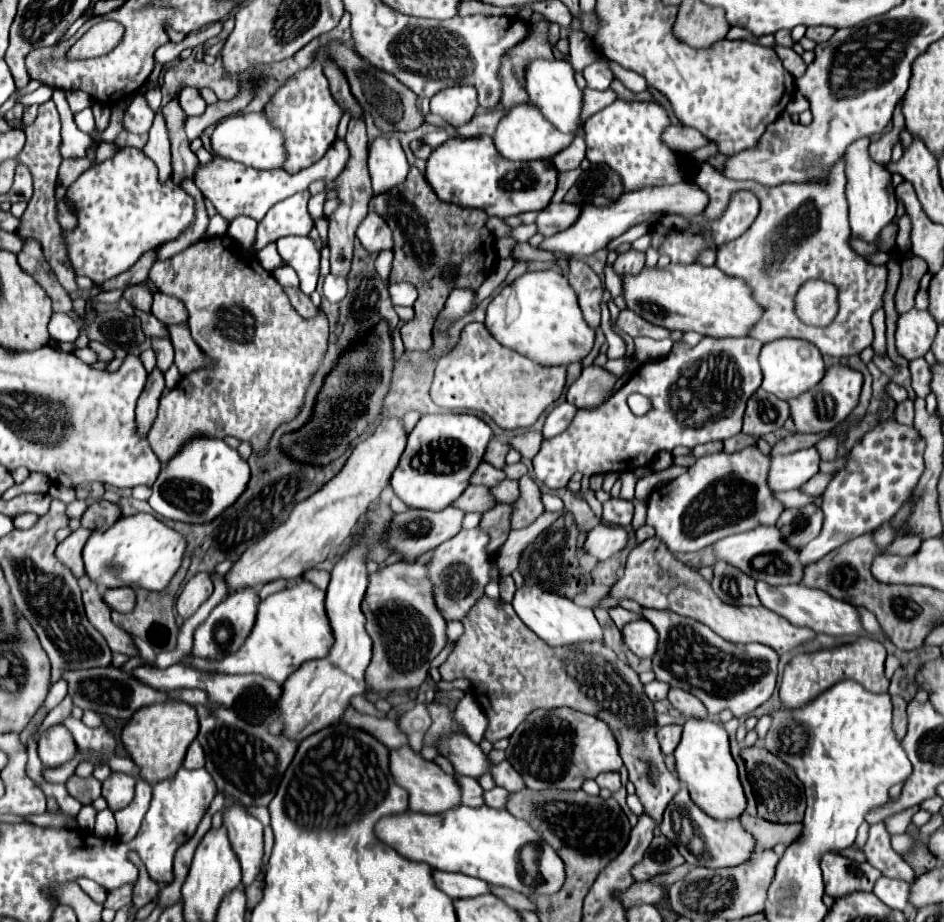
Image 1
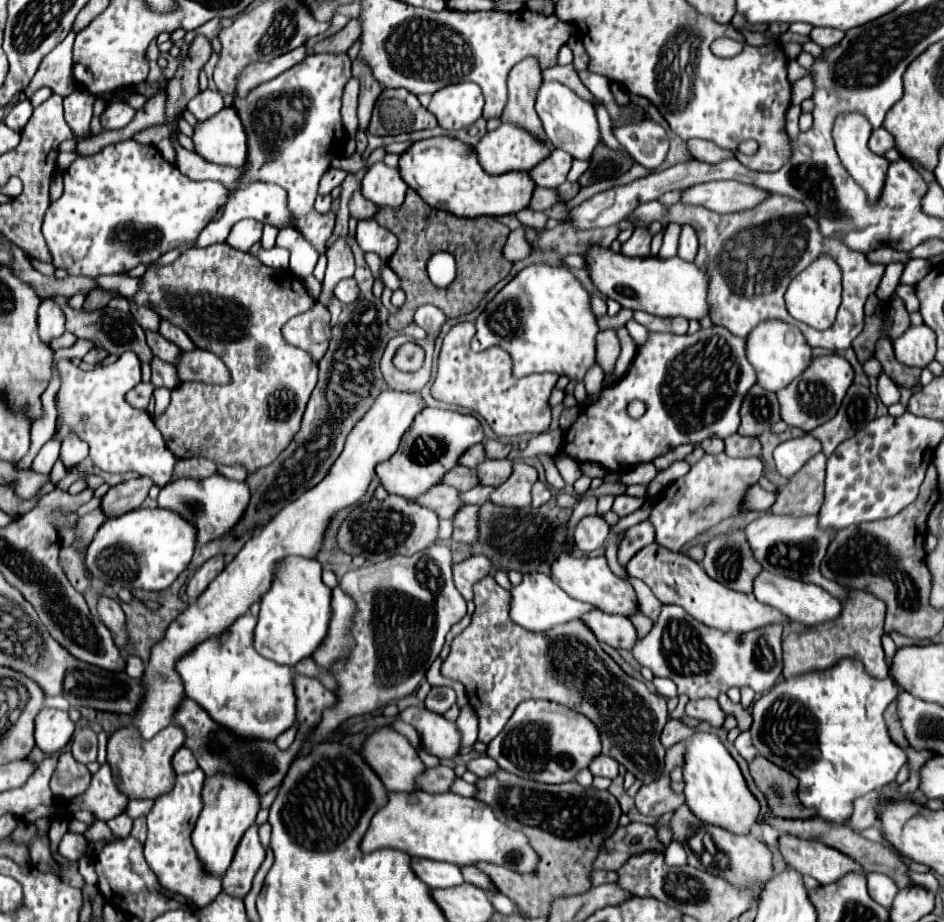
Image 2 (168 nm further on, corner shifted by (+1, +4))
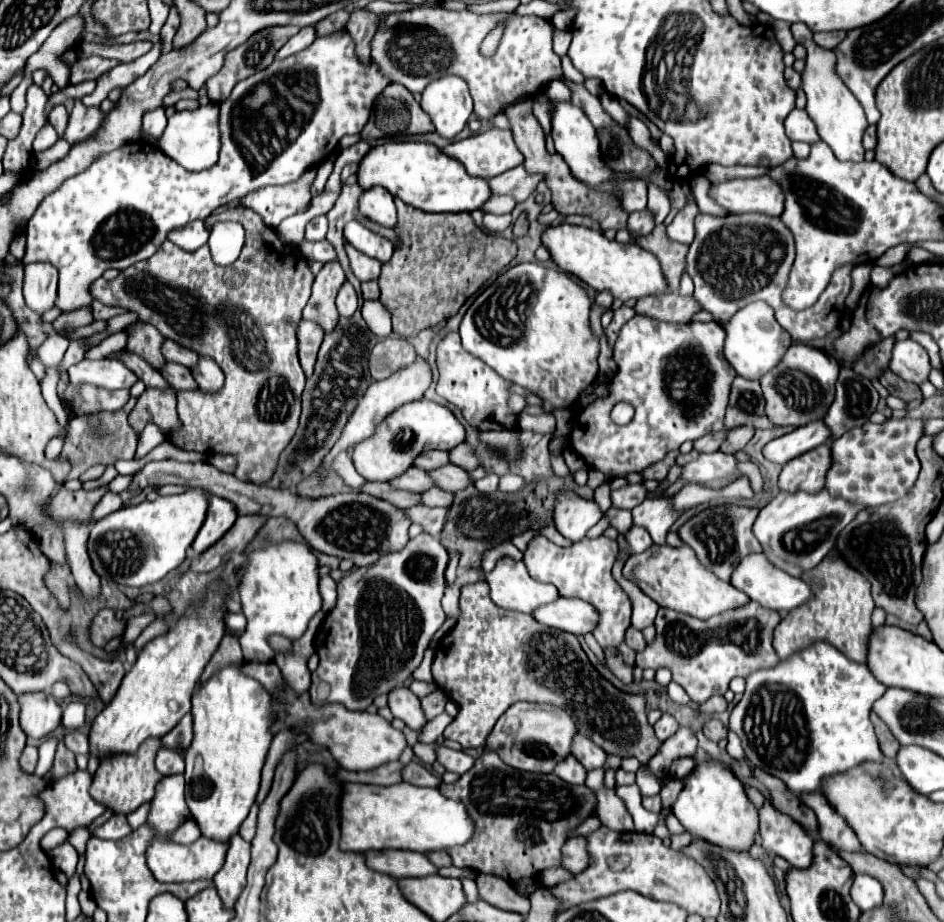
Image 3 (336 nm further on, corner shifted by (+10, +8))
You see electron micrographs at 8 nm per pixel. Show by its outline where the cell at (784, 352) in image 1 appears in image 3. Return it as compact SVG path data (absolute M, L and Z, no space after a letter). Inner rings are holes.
M752 302L738 310L730 322L724 326L726 340L724 340L724 356L730 362L730 366L736 370L738 376L748 380L758 380L766 370L772 370L792 344L792 338L782 326L778 326L774 318L774 310L766 306L766 302Z

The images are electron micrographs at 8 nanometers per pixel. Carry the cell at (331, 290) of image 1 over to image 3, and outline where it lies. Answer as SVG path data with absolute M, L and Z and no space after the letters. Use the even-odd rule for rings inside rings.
M344 282L344 286L340 288L338 298L336 298L336 306L338 306L340 316L346 316L346 318L350 318L350 314L356 312L356 306L358 306L356 292L354 292L354 288L348 282Z

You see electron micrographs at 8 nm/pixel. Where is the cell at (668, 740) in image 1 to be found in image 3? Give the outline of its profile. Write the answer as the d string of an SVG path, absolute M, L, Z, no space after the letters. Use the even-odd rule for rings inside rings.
M662 714L662 718L654 724L654 732L656 732L656 736L664 742L664 740L668 740L676 730L678 730L678 722L670 716L670 714Z

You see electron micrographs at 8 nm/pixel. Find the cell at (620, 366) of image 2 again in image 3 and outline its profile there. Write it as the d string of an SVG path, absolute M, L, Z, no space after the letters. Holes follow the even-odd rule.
M622 305L614 311L612 322L610 322L610 326L606 328L606 336L608 336L608 340L610 340L612 346L614 346L614 342L616 342L616 336L618 336L618 332L620 332L620 328L626 324L626 320L630 320L635 314L634 308L625 305Z

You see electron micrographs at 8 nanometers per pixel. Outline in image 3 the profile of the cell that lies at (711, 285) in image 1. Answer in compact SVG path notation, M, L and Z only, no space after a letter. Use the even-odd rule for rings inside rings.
M572 224L548 226L542 232L542 244L560 270L574 274L598 292L610 290L614 298L620 298L622 302L666 292L666 280L660 270L660 262L654 254L642 250L638 244L620 244L616 240L608 240L600 230Z

